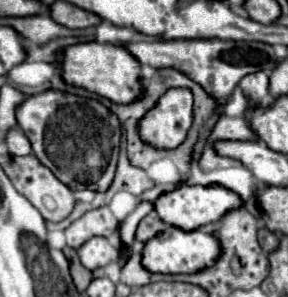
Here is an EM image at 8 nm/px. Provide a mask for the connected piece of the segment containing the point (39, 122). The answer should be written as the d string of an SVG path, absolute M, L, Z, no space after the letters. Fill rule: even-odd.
M46 90L28 96L16 108L16 120L32 144L36 158L52 170L52 174L72 190L98 190L104 192L112 178L114 156L120 144L118 118L98 100L66 94L60 90Z

